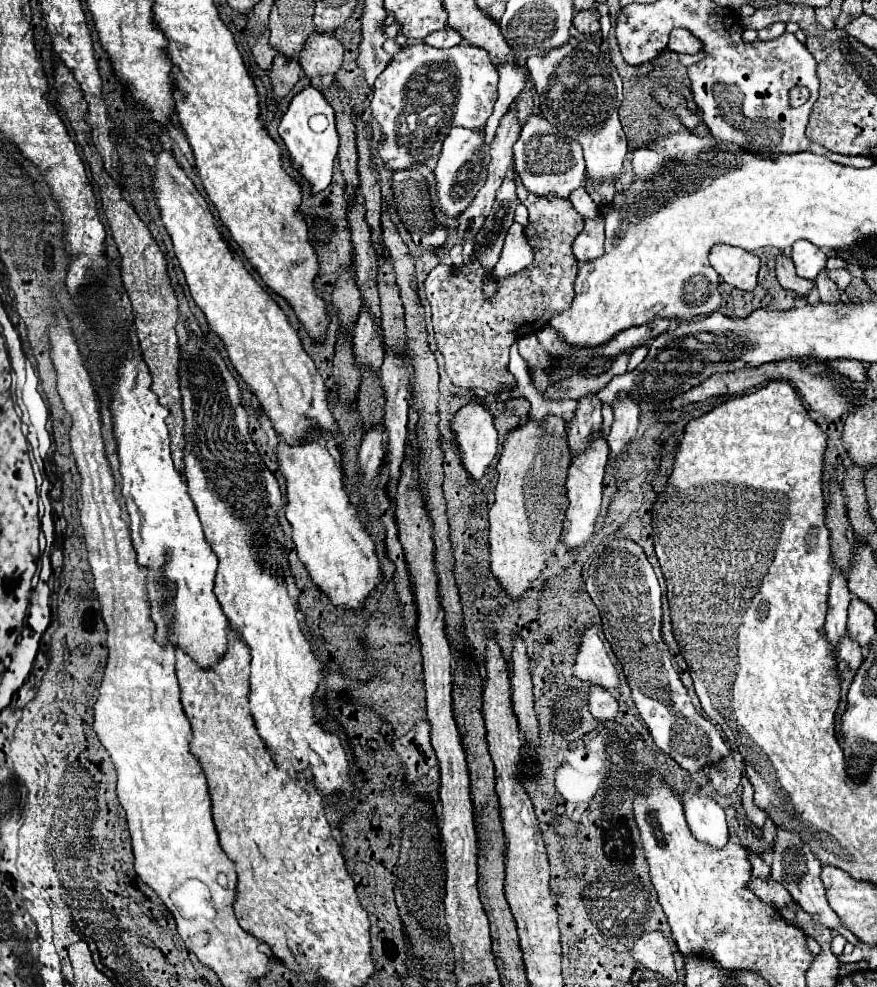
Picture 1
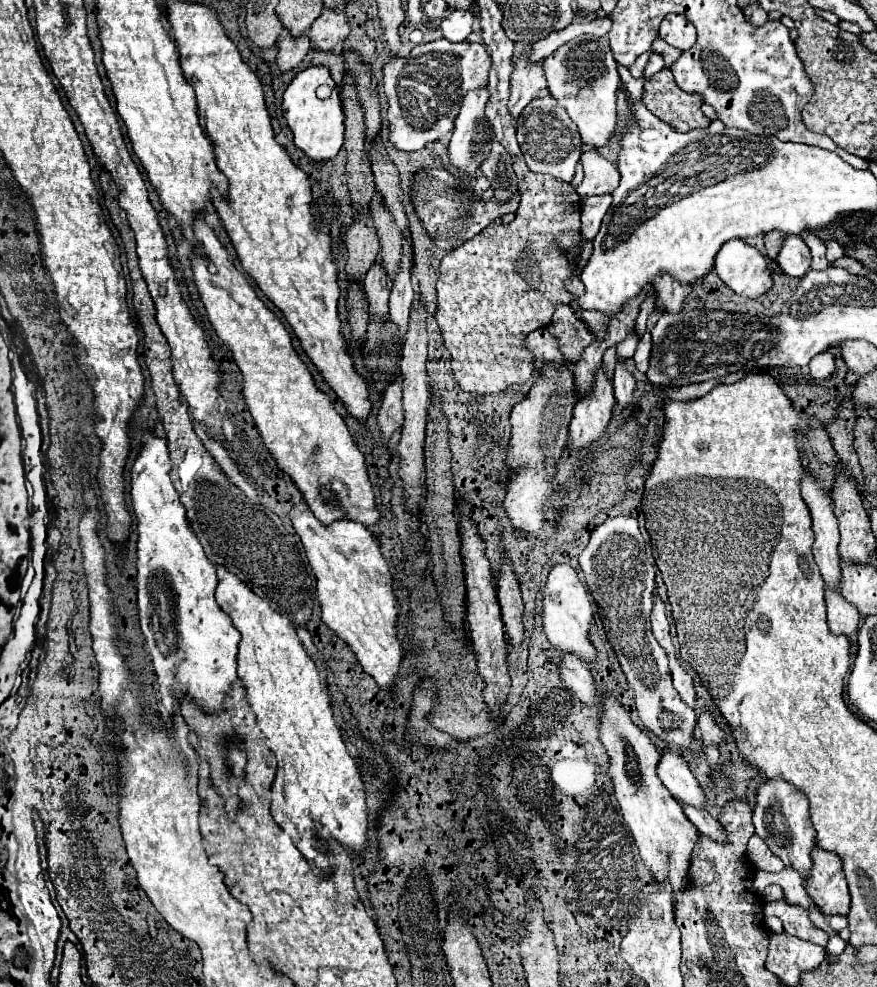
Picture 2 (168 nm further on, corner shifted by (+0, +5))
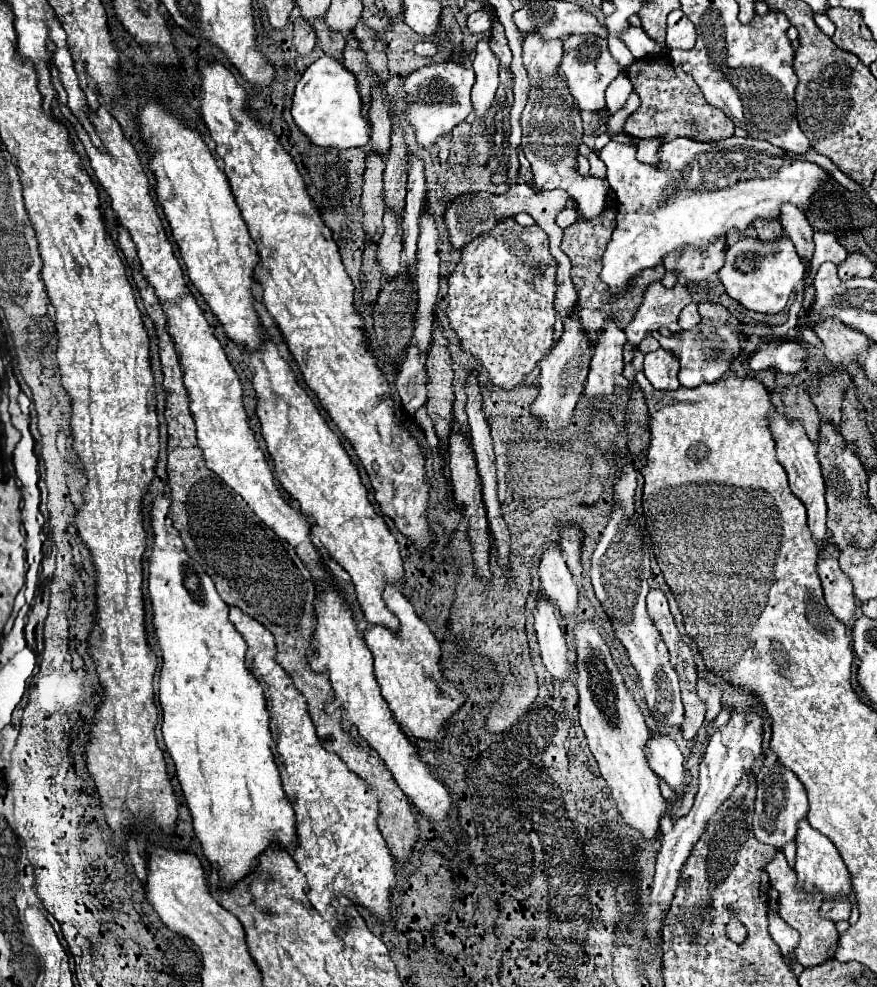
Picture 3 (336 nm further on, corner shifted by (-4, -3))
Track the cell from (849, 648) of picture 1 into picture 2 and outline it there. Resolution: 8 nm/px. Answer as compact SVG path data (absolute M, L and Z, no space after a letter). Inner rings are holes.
M826 589L826 607L828 607L828 627L832 633L846 635L846 637L858 633L860 613L854 611L852 605L846 605L840 593L830 593Z

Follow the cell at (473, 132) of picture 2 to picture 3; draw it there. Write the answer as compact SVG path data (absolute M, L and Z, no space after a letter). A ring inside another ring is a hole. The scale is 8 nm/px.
M490 35L482 37L476 45L476 57L472 61L476 83L472 87L472 101L476 117L484 117L488 107L494 101L494 93L498 89L498 57L490 49Z

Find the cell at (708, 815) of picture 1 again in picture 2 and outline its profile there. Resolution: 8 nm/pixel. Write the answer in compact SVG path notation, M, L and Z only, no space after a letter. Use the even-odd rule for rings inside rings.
M666 749L658 763L658 777L666 785L666 789L672 793L674 799L678 799L686 805L692 805L700 811L706 811L710 807L710 799L708 799L704 787L692 775L692 771L682 755L670 753Z

